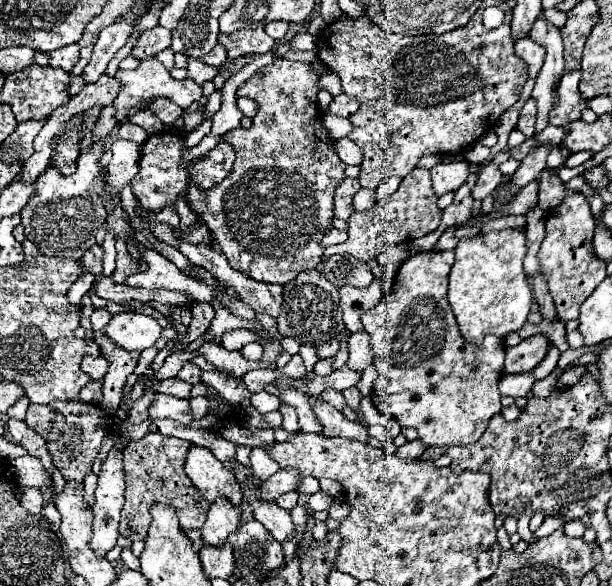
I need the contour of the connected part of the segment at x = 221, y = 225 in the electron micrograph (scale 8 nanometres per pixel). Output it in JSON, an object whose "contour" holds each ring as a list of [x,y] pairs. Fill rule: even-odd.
{"contour":[[[276,59],[272,65],[266,65],[264,69],[258,69],[246,83],[242,83],[238,87],[238,95],[240,97],[248,97],[248,99],[254,99],[258,103],[258,115],[254,117],[254,123],[250,129],[234,129],[234,131],[228,131],[224,135],[224,139],[234,147],[236,151],[236,161],[234,161],[234,169],[230,171],[230,175],[220,181],[218,185],[214,185],[210,191],[200,191],[198,187],[190,187],[188,189],[188,205],[194,213],[198,213],[204,223],[208,225],[208,229],[212,231],[214,239],[218,241],[222,253],[228,257],[228,263],[242,271],[246,277],[250,279],[256,279],[256,281],[264,281],[264,283],[288,283],[292,281],[300,271],[310,271],[310,269],[316,269],[322,261],[322,247],[320,247],[320,241],[324,237],[324,233],[328,233],[332,229],[332,203],[334,203],[334,189],[338,187],[338,183],[346,177],[344,175],[344,169],[346,165],[340,161],[340,157],[334,153],[332,145],[334,145],[334,139],[326,133],[326,129],[322,127],[320,119],[322,119],[322,113],[318,109],[318,73],[312,69],[312,63],[298,63],[298,61],[286,61],[286,59]]]}

